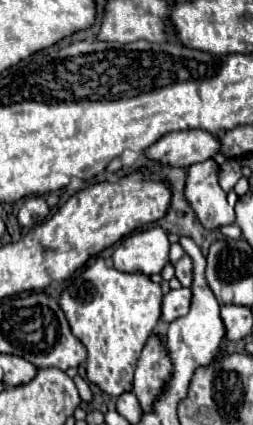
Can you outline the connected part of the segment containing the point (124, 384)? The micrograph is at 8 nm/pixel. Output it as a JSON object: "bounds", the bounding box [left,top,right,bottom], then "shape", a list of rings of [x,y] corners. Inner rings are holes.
{"bounds":[60,257,162,397],"shape":[[[102,257],[68,281],[60,297],[60,307],[66,313],[72,333],[88,349],[86,373],[90,383],[112,397],[132,389],[134,367],[160,319],[160,303],[162,289],[148,275],[122,273],[108,267]]]}

